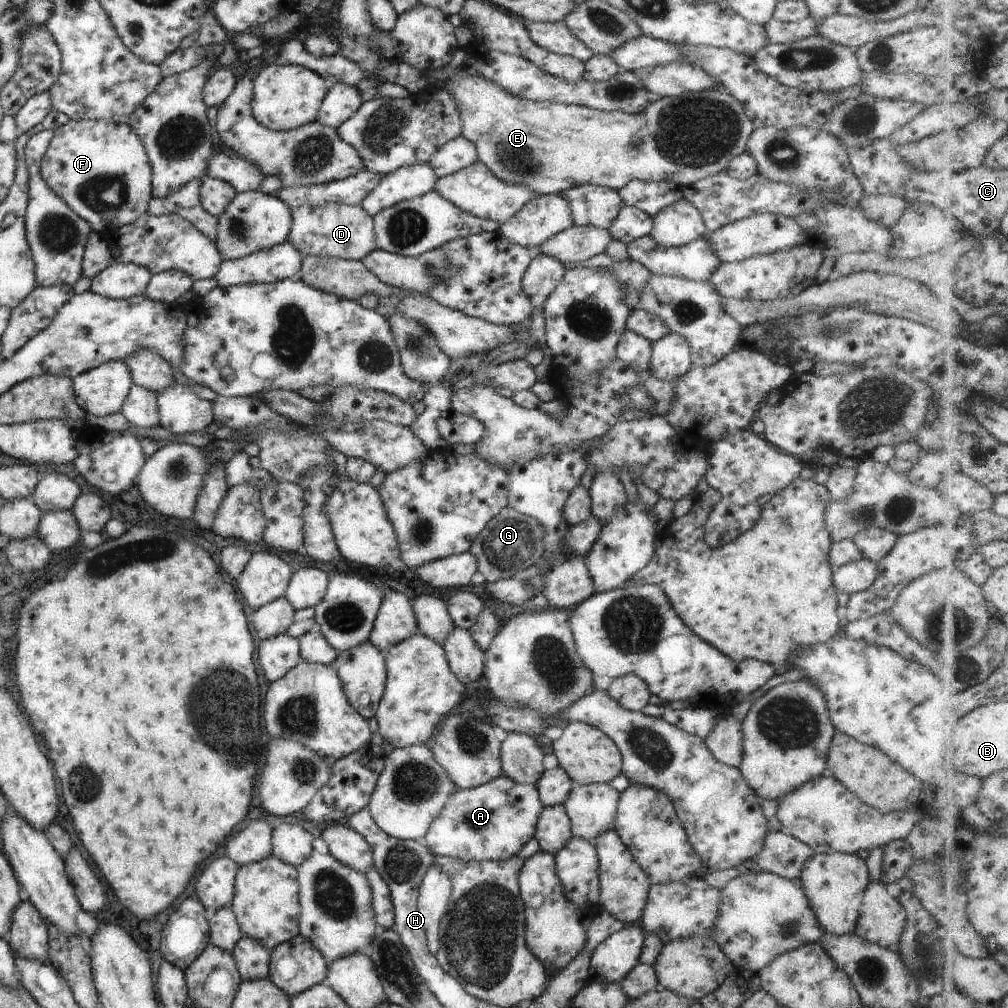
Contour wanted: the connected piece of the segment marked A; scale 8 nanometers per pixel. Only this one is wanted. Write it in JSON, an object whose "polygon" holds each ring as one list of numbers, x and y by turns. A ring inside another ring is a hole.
{"polygon":[[500,773,480,786,451,792,421,841,432,855,463,861,505,861,531,840,543,808,534,786,517,784]]}

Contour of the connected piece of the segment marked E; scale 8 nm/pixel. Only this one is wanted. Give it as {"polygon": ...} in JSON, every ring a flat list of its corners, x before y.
{"polygon":[[453,70,452,77,443,84,435,80,434,89,446,93,457,108,461,133,476,150,478,162,495,178,511,186,527,186,539,195,551,195,573,186,595,185,620,190,633,180,671,183,685,188,693,182,724,172,729,160,744,153,749,134,754,127,744,114,744,108,726,92,705,90,687,96,663,98,649,102,639,114,625,114,621,110,601,112,577,105,517,98,497,84,475,76,473,72]]}

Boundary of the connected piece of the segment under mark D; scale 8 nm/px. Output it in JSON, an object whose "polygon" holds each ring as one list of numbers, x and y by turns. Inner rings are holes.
{"polygon":[[323,204,323,206,299,206,288,208,291,228,286,242,303,256,331,256,342,260,361,260,376,250,373,238,373,222,360,205]]}

